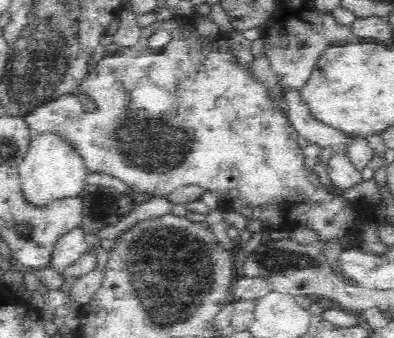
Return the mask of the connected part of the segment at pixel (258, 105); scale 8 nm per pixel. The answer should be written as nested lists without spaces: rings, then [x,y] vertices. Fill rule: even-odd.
[[[175,18],[171,20],[158,20],[147,28],[141,31],[141,38],[136,45],[129,48],[118,48],[114,55],[104,56],[99,64],[90,72],[88,72],[84,79],[78,84],[78,87],[74,89],[74,93],[62,94],[55,101],[50,101],[38,109],[34,109],[25,118],[26,123],[32,129],[33,132],[42,132],[46,129],[60,129],[61,133],[65,134],[73,145],[76,145],[77,150],[82,154],[85,161],[87,170],[90,173],[103,173],[111,175],[126,182],[135,192],[147,192],[150,195],[156,197],[167,197],[169,193],[172,193],[175,189],[182,185],[199,185],[203,187],[205,191],[210,191],[212,195],[218,197],[222,206],[228,207],[229,210],[238,211],[240,215],[249,219],[260,219],[266,228],[286,228],[286,227],[298,227],[309,226],[316,230],[321,239],[330,239],[330,237],[337,237],[341,239],[343,243],[356,239],[359,234],[358,227],[354,225],[349,227],[352,217],[352,211],[358,212],[358,215],[364,216],[365,219],[372,222],[372,216],[367,212],[367,209],[359,208],[357,203],[343,200],[340,195],[334,195],[320,186],[318,174],[315,171],[306,170],[303,167],[302,143],[300,136],[295,132],[295,129],[288,126],[289,120],[286,120],[286,116],[282,116],[280,112],[271,109],[271,102],[267,99],[266,90],[264,86],[261,86],[252,75],[244,72],[238,65],[238,61],[232,54],[229,53],[229,45],[226,43],[225,38],[223,42],[218,42],[221,37],[205,39],[201,32],[201,29],[194,29],[194,25],[188,25],[184,21],[177,20]],[[157,29],[166,29],[170,32],[171,40],[164,47],[159,49],[159,53],[153,53],[151,49],[146,45],[148,38]],[[218,44],[223,44],[222,51],[218,51]],[[210,53],[210,57],[214,57],[214,61],[206,61],[206,55]],[[84,93],[89,94],[96,105],[96,110],[93,112],[85,112],[82,109],[79,101],[77,100],[77,94]]]

